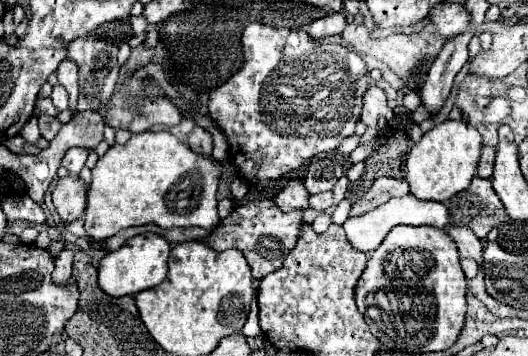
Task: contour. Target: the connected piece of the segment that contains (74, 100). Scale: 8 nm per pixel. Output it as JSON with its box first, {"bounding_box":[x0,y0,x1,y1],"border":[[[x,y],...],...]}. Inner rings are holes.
{"bounding_box":[56,59,78,113],"border":[[[64,59],[58,69],[56,69],[56,75],[58,75],[58,83],[68,91],[70,95],[70,101],[68,101],[68,111],[74,113],[76,111],[76,105],[78,105],[78,69],[76,69],[76,63]]]}

